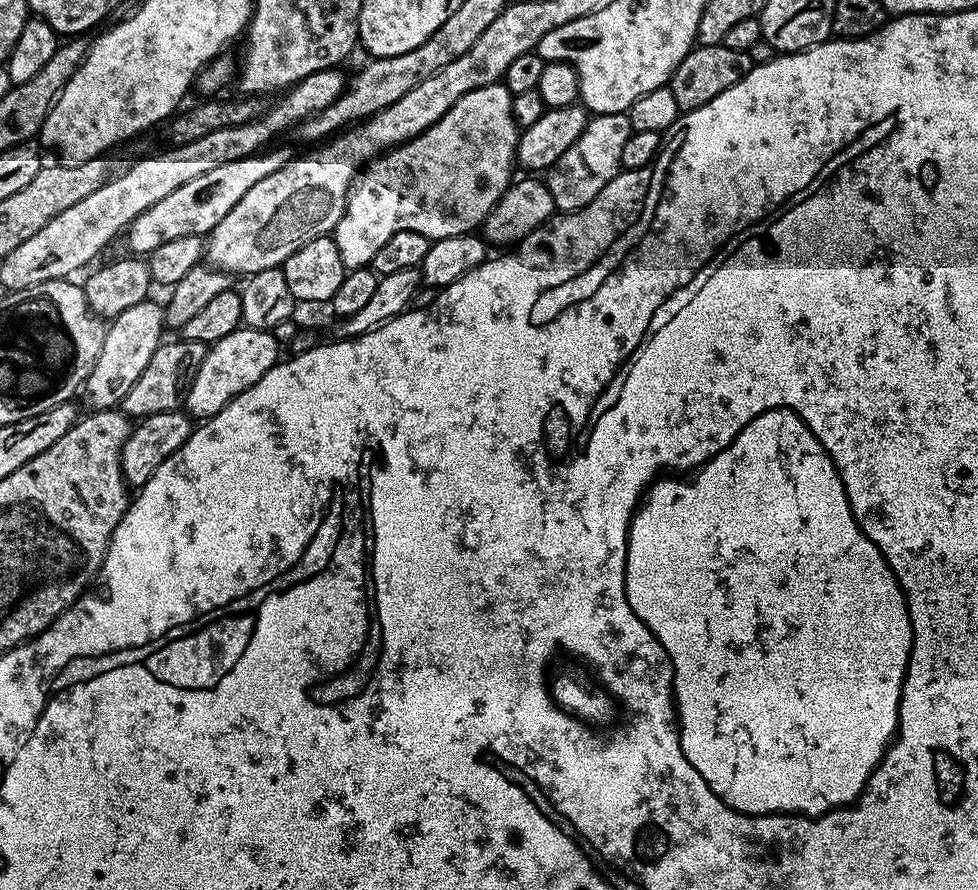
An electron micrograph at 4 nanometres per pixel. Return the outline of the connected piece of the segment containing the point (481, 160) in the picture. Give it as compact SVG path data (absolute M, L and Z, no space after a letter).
M503 82L470 90L458 98L458 102L454 102L454 106L450 106L447 114L434 122L434 126L413 140L377 156L361 171L334 233L345 269L369 267L376 251L389 238L394 238L398 230L414 230L434 241L463 236L483 225L500 195L513 183L512 168L517 167L516 147L521 129L512 116L512 97L512 91Z

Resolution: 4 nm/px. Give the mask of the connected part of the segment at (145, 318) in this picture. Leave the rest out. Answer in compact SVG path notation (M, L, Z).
M149 298L138 306L130 306L130 310L122 310L122 314L115 316L105 327L102 350L86 381L89 409L116 408L120 401L126 398L130 386L138 382L142 370L146 370L154 350L158 350L165 335L163 332L166 332L166 325L164 309L159 303L156 305L154 300Z

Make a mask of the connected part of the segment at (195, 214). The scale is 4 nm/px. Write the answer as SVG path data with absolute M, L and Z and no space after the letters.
M275 148L247 156L238 162L226 162L223 166L217 166L215 170L209 170L199 178L178 186L178 190L166 194L162 202L154 202L150 210L142 210L142 214L138 214L138 218L134 218L134 222L126 229L128 248L132 251L129 253L153 252L158 250L158 246L162 246L162 242L170 242L173 238L207 237L214 230L214 226L218 226L218 222L222 222L222 218L226 218L226 214L230 214L230 210L238 206L250 186L255 186L257 182L262 182L262 178L274 174L274 170L282 170L282 166L286 166L290 152L284 148Z

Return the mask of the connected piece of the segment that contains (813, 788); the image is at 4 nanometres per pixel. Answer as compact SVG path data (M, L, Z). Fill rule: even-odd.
M772 452L772 456L756 456L756 460L752 460L748 472L760 476L760 480L752 480L752 484L760 484L760 488L740 488L740 492L764 492L764 496L756 500L760 508L748 512L756 524L748 528L740 516L732 516L732 520L724 524L724 532L720 532L724 540L716 540L716 552L708 548L704 560L700 560L700 536L696 536L696 600L692 600L696 608L692 608L692 620L688 620L688 624L700 628L700 632L692 632L696 640L688 640L688 628L676 628L676 636L672 636L676 652L672 652L668 660L674 670L672 690L676 698L682 754L726 806L747 816L795 814L815 818L855 805L864 793L872 771L888 751L900 723L900 691L912 653L908 601L886 558L858 526L840 476L824 476L824 492L816 492L816 468L820 468L820 464L828 468L830 461L829 456L820 452ZM680 640L684 640L692 652L688 652L688 648L680 652Z

